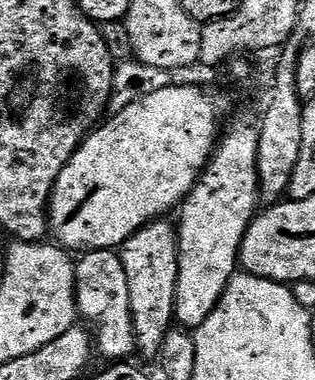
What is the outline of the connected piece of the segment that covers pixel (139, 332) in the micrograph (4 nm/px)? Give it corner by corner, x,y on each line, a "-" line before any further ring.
169,221
150,222
140,228
126,242
120,253
124,276
128,276
128,300
134,325
134,344
137,353
157,359
162,352
164,336
175,325
176,280
180,272
178,263
178,232

